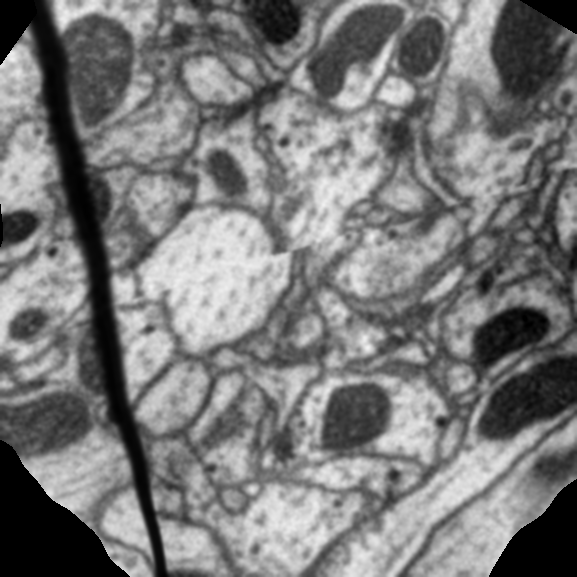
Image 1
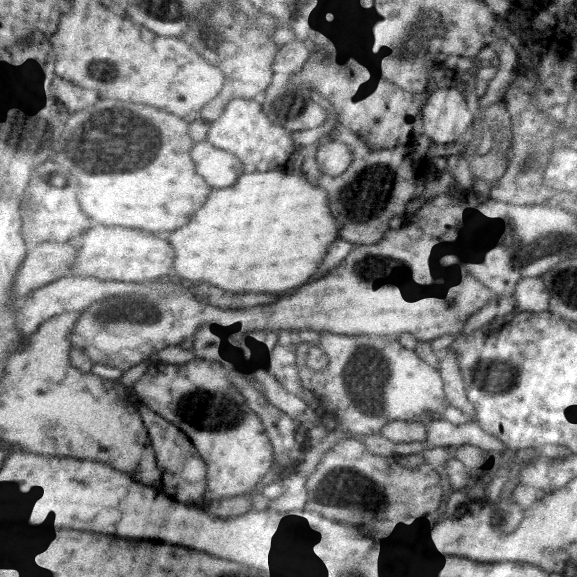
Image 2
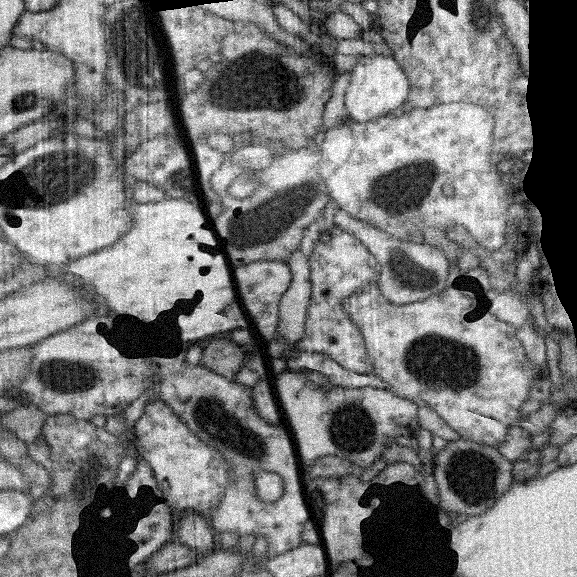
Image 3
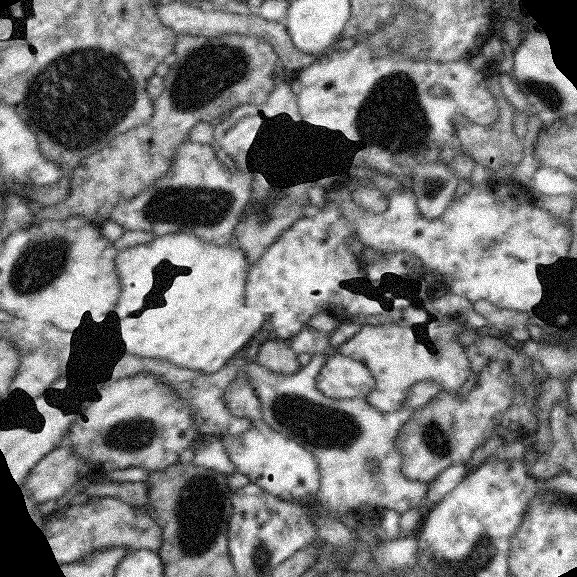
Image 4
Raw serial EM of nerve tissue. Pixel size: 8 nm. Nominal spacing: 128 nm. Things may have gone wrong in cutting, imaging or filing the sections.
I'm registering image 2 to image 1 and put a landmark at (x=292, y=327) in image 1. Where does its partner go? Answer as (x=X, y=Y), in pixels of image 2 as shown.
(x=259, y=314)

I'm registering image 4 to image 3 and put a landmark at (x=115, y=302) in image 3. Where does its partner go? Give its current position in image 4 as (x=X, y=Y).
(x=150, y=343)

